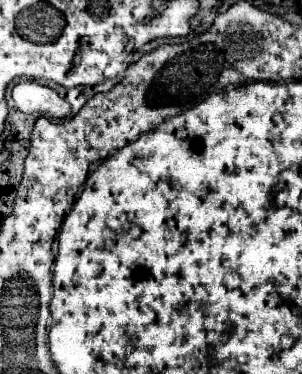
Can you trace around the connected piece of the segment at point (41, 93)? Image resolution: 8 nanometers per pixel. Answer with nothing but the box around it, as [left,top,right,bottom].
[12,80,70,118]

